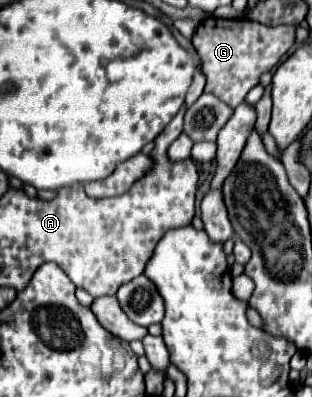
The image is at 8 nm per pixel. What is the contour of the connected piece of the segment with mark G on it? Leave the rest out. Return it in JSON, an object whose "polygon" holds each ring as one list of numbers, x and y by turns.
{"polygon":[[206,18,194,32,192,44,202,60,202,74,206,76,204,92,214,94,230,108,236,108,248,90,260,82,260,76,272,70,278,60,292,48,296,26,264,26,250,18,222,20]]}

